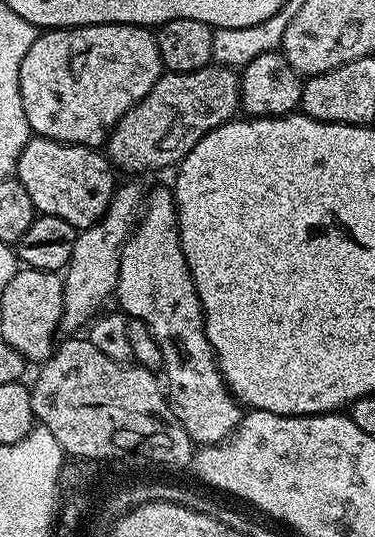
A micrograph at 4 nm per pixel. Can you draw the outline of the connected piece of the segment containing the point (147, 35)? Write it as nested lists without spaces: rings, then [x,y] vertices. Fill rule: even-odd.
[[[80,25],[72,29],[47,29],[39,32],[36,43],[28,47],[28,55],[24,55],[24,63],[20,63],[20,95],[24,103],[24,115],[28,115],[31,134],[47,137],[53,141],[62,141],[65,145],[105,146],[107,137],[122,116],[152,87],[163,75],[162,60],[158,50],[158,38],[149,28],[141,25]]]

